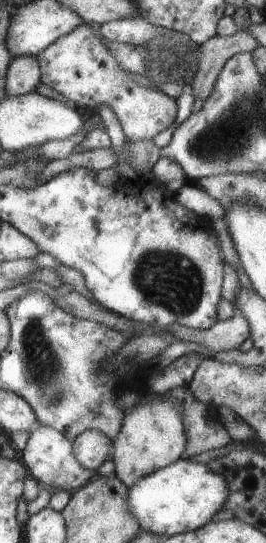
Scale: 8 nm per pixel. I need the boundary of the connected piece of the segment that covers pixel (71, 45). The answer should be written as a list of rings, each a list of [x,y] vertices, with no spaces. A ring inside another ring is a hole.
[[[84,22],[69,35],[39,52],[37,58],[41,70],[41,82],[74,101],[78,108],[92,108],[97,112],[102,103],[111,106],[118,117],[128,141],[152,140],[176,122],[176,98],[139,86],[130,80],[130,72],[123,70],[116,58]]]

